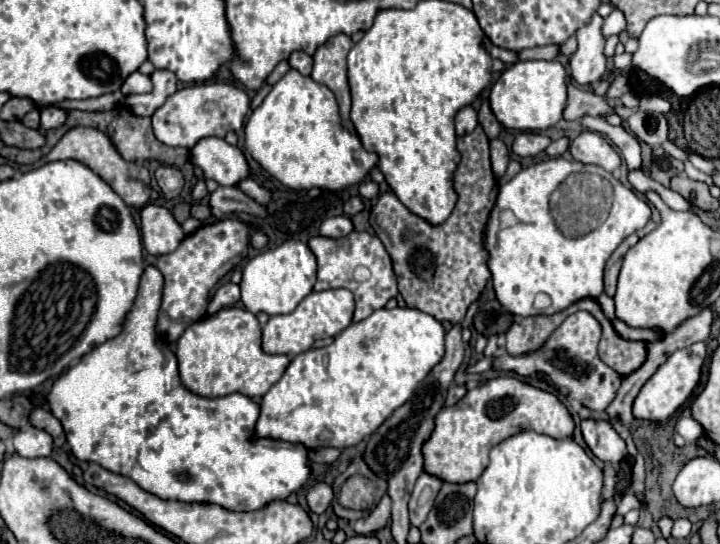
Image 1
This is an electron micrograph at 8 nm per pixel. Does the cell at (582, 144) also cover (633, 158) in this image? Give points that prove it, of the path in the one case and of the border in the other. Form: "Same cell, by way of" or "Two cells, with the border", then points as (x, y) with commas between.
Two cells, with the border (583, 129), (596, 131), (606, 136), (612, 146), (620, 152), (624, 165)

